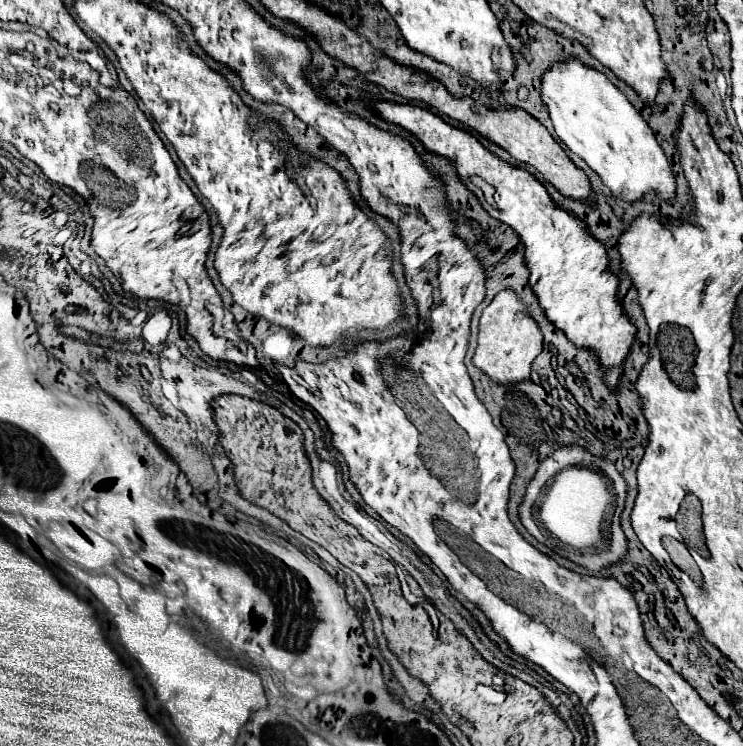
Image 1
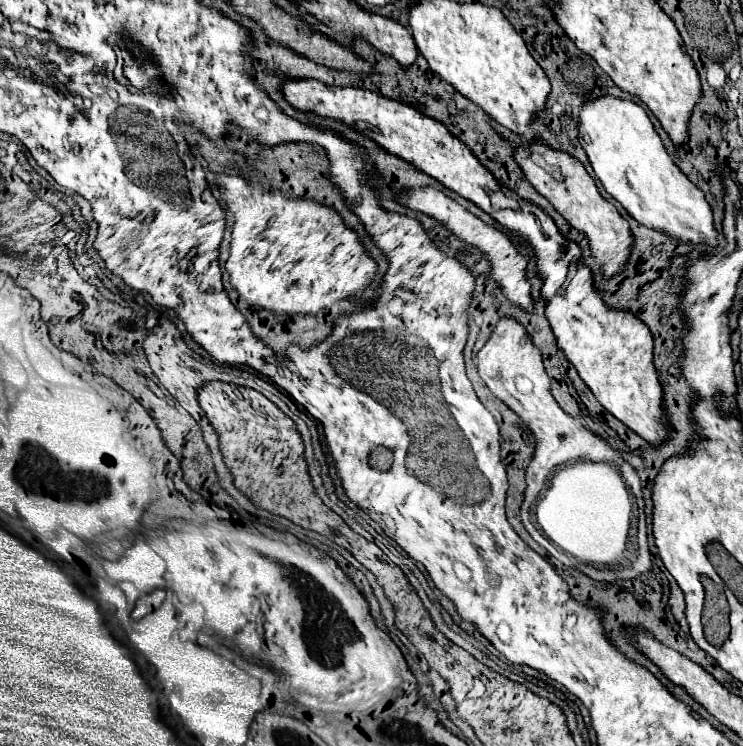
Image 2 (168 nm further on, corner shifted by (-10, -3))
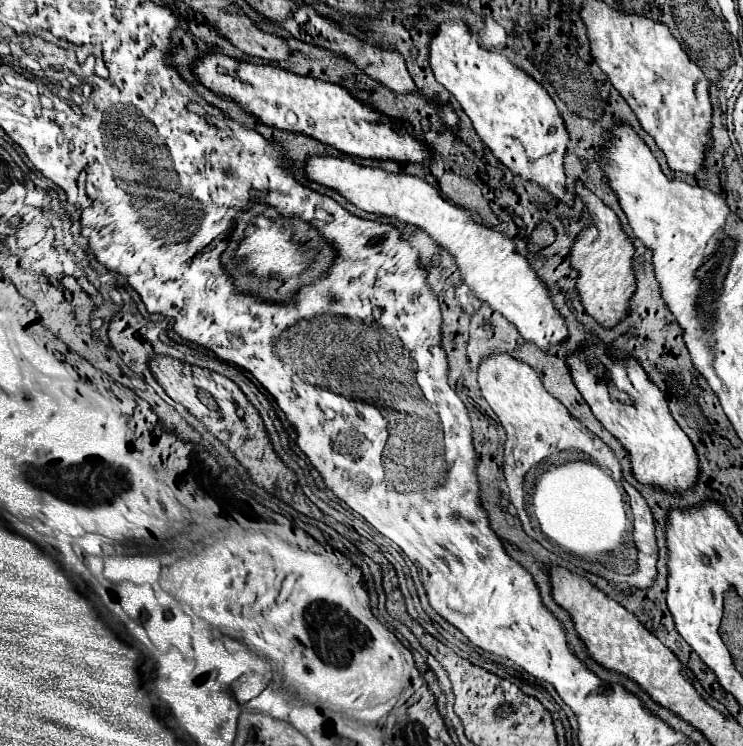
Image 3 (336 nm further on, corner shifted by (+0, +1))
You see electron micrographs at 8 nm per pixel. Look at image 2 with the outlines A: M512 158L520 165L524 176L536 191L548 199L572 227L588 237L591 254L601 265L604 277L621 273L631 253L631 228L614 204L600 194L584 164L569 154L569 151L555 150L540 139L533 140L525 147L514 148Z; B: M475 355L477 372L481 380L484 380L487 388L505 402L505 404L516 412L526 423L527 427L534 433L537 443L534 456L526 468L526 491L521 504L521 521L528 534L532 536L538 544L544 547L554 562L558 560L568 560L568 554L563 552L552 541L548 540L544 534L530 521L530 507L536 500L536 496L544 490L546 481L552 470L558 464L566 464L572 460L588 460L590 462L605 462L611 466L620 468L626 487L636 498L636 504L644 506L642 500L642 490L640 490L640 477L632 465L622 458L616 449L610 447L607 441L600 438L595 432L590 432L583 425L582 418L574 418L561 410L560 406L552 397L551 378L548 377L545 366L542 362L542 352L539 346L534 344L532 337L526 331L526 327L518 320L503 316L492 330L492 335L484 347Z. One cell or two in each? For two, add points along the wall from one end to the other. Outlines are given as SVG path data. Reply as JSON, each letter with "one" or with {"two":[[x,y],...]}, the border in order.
{"A":"one","B":"one"}

